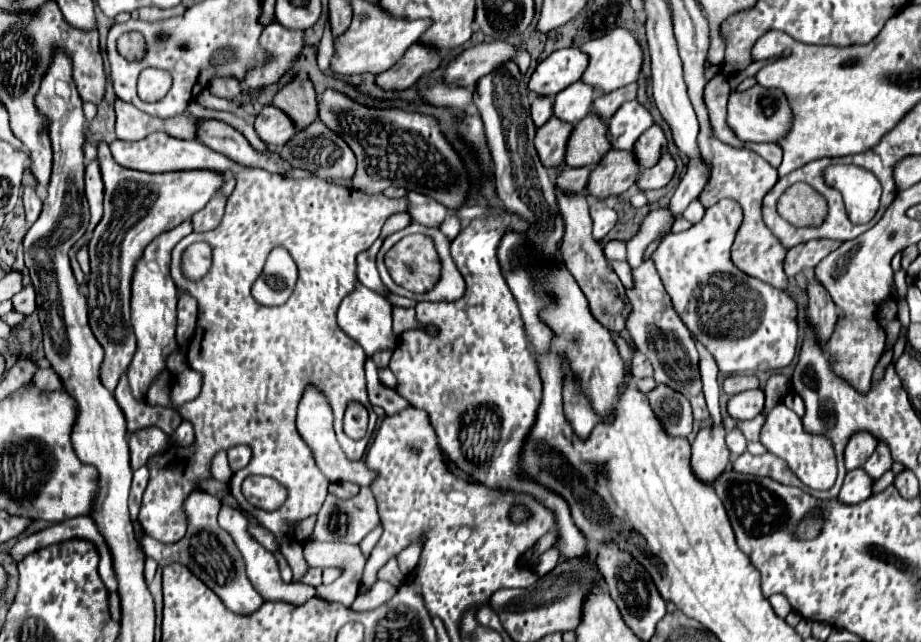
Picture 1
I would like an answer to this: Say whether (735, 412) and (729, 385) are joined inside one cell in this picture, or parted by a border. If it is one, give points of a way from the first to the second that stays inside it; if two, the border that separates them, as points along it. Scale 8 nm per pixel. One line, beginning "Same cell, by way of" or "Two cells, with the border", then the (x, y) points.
Two cells, with the border (730, 397), (735, 396), (740, 392), (745, 392), (746, 390), (753, 390), (761, 386)

